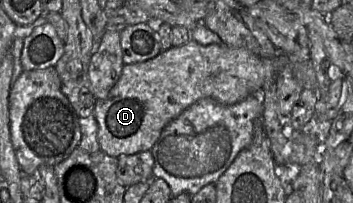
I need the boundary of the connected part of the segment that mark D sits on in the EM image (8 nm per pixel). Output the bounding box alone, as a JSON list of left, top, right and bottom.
[95,39,318,157]

